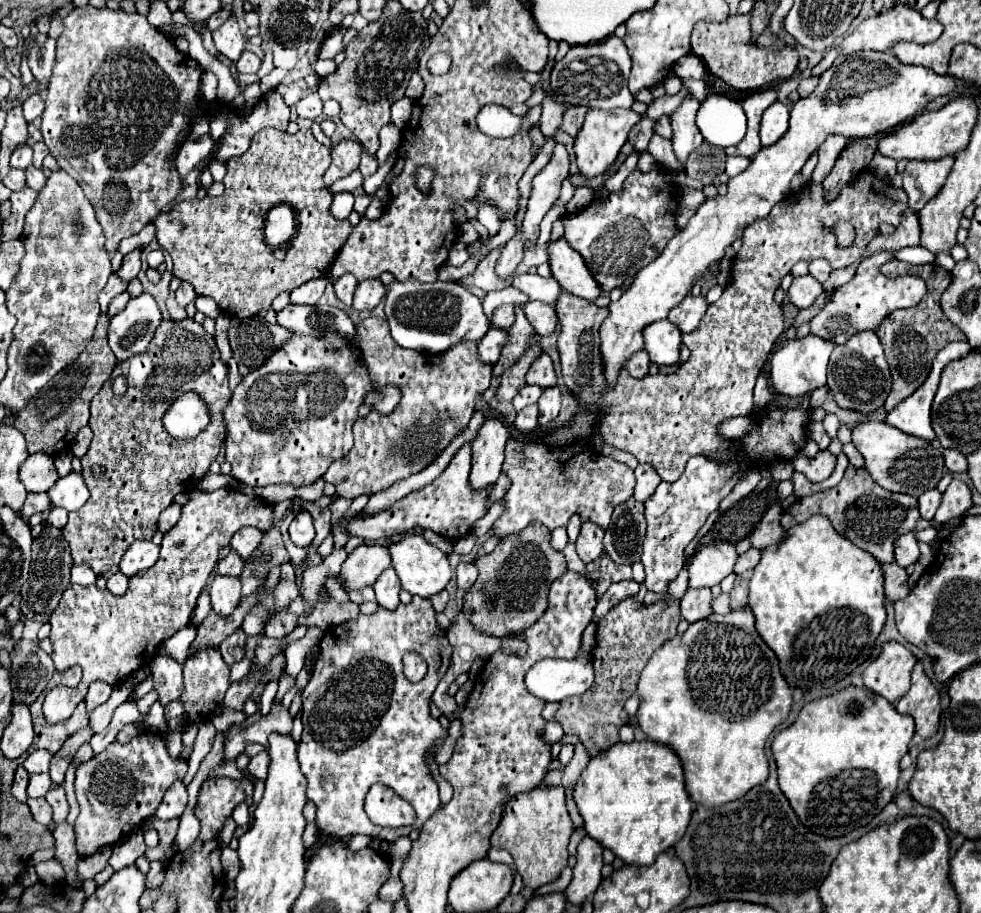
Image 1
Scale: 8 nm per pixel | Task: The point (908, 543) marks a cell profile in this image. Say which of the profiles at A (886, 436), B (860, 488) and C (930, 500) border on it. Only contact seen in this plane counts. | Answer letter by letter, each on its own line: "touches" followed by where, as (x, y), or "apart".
A: apart
B: touches (893, 543)
C: apart

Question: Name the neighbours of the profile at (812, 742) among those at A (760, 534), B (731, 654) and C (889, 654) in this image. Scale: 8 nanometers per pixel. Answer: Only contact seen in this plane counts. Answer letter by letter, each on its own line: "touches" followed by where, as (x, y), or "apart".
A: apart
B: touches (775, 731)
C: touches (877, 694)

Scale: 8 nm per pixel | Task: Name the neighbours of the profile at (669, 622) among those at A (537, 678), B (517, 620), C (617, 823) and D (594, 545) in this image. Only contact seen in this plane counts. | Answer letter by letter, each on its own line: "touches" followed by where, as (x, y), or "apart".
A: touches (589, 687)
B: apart
C: touches (605, 749)
D: apart

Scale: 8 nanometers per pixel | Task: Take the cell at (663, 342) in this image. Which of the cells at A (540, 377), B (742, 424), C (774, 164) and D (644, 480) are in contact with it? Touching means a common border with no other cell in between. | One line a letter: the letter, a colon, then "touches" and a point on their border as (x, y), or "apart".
A: apart
B: apart
C: touches (645, 326)
D: apart

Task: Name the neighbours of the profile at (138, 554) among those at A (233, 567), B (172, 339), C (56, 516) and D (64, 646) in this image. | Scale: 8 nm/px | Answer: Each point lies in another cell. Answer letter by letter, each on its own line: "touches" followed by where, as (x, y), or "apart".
A: apart
B: touches (132, 544)
C: apart
D: touches (151, 567)

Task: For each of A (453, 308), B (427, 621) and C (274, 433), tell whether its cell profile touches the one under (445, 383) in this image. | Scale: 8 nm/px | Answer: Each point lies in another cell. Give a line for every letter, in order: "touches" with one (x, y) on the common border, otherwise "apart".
A: touches (419, 351)
B: apart
C: touches (347, 453)

